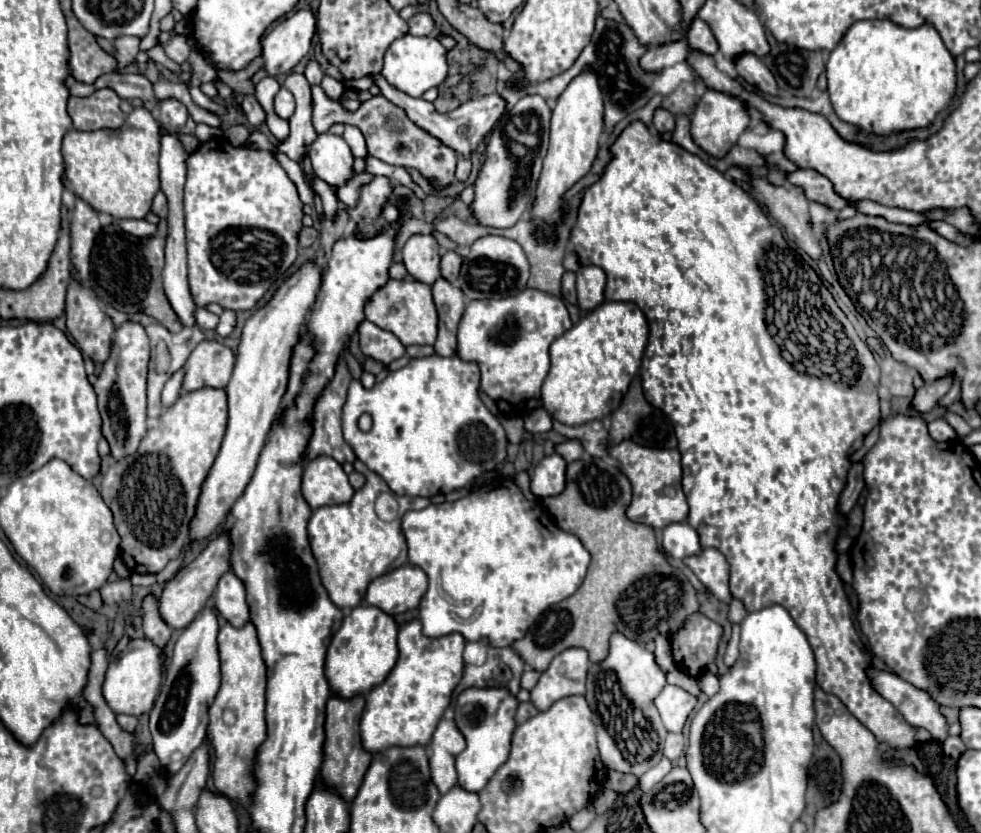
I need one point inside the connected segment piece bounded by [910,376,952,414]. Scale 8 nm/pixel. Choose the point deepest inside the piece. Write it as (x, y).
(925, 398)

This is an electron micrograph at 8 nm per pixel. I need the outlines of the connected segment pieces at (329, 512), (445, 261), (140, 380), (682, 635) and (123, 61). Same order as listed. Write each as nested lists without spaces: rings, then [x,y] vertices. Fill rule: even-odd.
[[[382,478],[368,480],[354,498],[338,506],[318,508],[308,522],[308,540],[318,562],[318,572],[330,600],[338,608],[356,608],[364,600],[366,588],[374,578],[380,578],[406,564],[406,542],[398,530],[398,520],[382,522],[374,512],[374,500],[388,486]]]
[[[448,250],[448,252],[442,256],[442,276],[444,276],[448,282],[456,282],[456,280],[458,280],[460,266],[462,266],[462,256],[460,256],[458,252]]]
[[[126,322],[118,326],[112,340],[110,358],[102,364],[102,372],[94,384],[98,396],[98,410],[102,416],[102,436],[110,444],[114,460],[122,460],[136,452],[140,440],[146,436],[146,372],[150,362],[148,336],[140,324]]]
[[[692,614],[686,626],[670,638],[674,660],[682,670],[686,668],[690,676],[698,676],[706,664],[714,662],[720,636],[722,628],[716,622],[702,614]]]
[[[118,36],[116,40],[112,40],[114,46],[114,60],[116,60],[116,70],[122,70],[130,64],[136,62],[136,56],[140,52],[140,40],[138,36]]]

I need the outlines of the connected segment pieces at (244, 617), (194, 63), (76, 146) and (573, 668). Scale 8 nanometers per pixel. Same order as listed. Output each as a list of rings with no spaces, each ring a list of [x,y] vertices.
[[[226,572],[214,592],[214,608],[224,616],[234,628],[242,628],[250,620],[246,590],[234,572]]]
[[[192,51],[187,62],[191,66],[190,83],[199,83],[199,80],[216,80],[216,71],[208,65],[199,51]]]
[[[136,108],[128,114],[126,122],[118,130],[96,130],[96,132],[68,132],[62,142],[64,156],[64,184],[68,190],[78,194],[96,212],[106,212],[114,220],[146,218],[152,208],[152,198],[160,190],[158,180],[158,154],[160,154],[160,128],[154,116],[146,108]]]
[[[568,648],[560,652],[542,672],[538,684],[534,686],[532,704],[538,710],[548,710],[556,700],[584,694],[586,692],[586,674],[590,668],[588,652],[582,648]]]

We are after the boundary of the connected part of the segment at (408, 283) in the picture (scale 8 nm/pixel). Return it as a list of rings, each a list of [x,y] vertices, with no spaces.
[[[388,280],[382,290],[376,290],[364,306],[366,320],[382,330],[392,332],[404,346],[412,344],[434,344],[438,316],[432,302],[430,286],[418,280]]]

